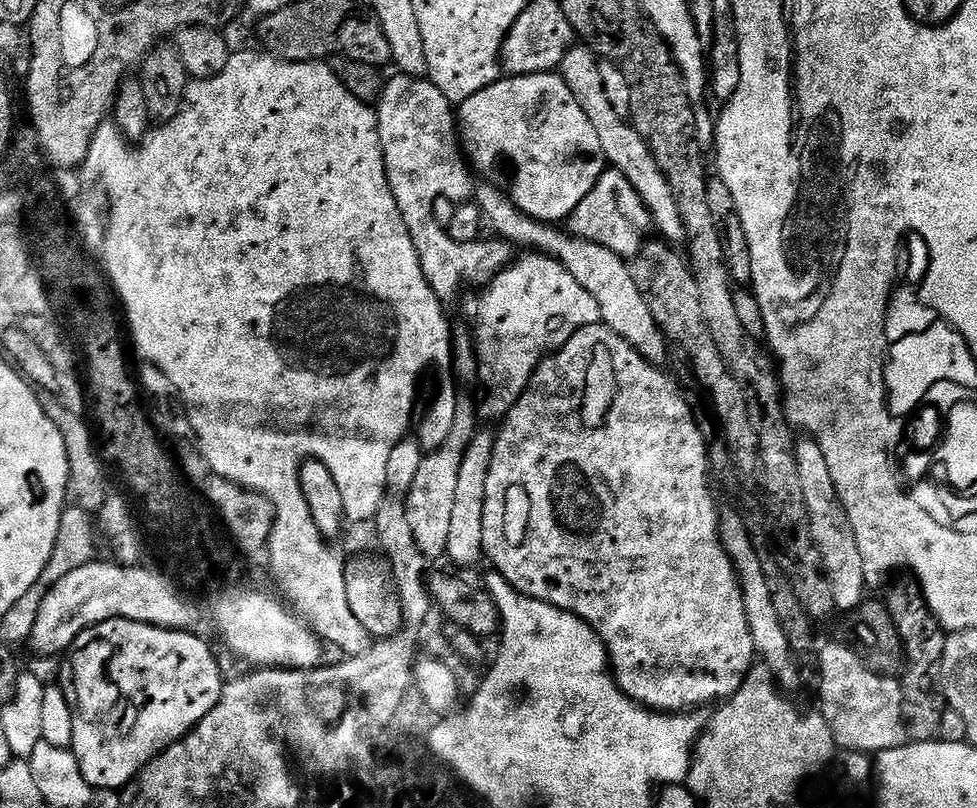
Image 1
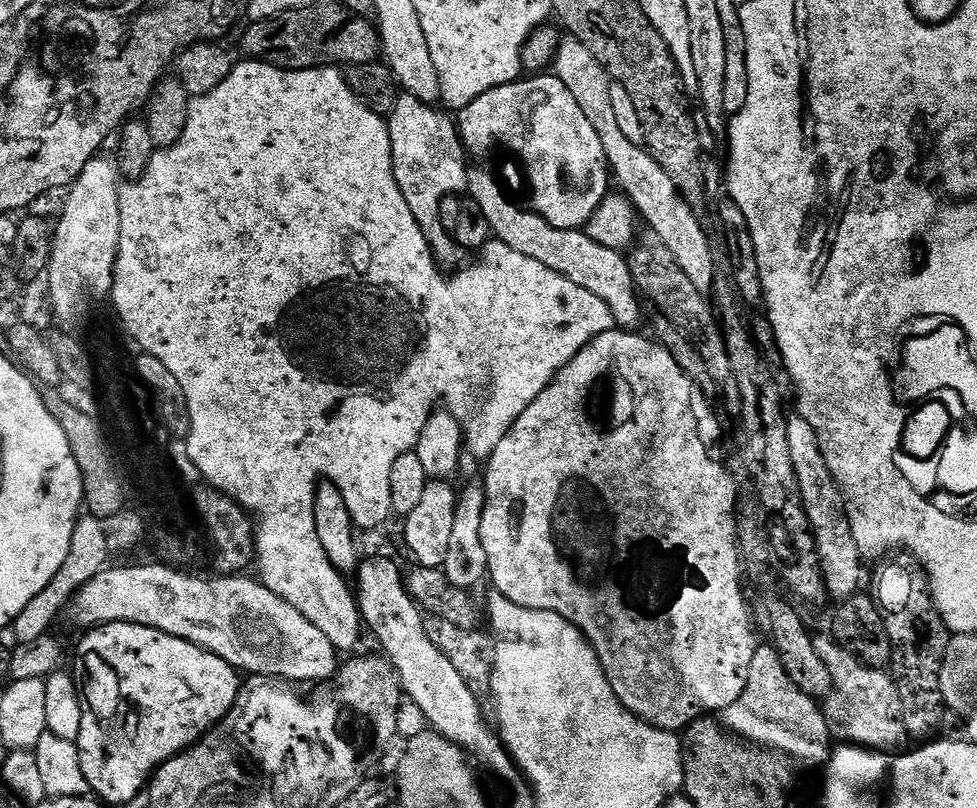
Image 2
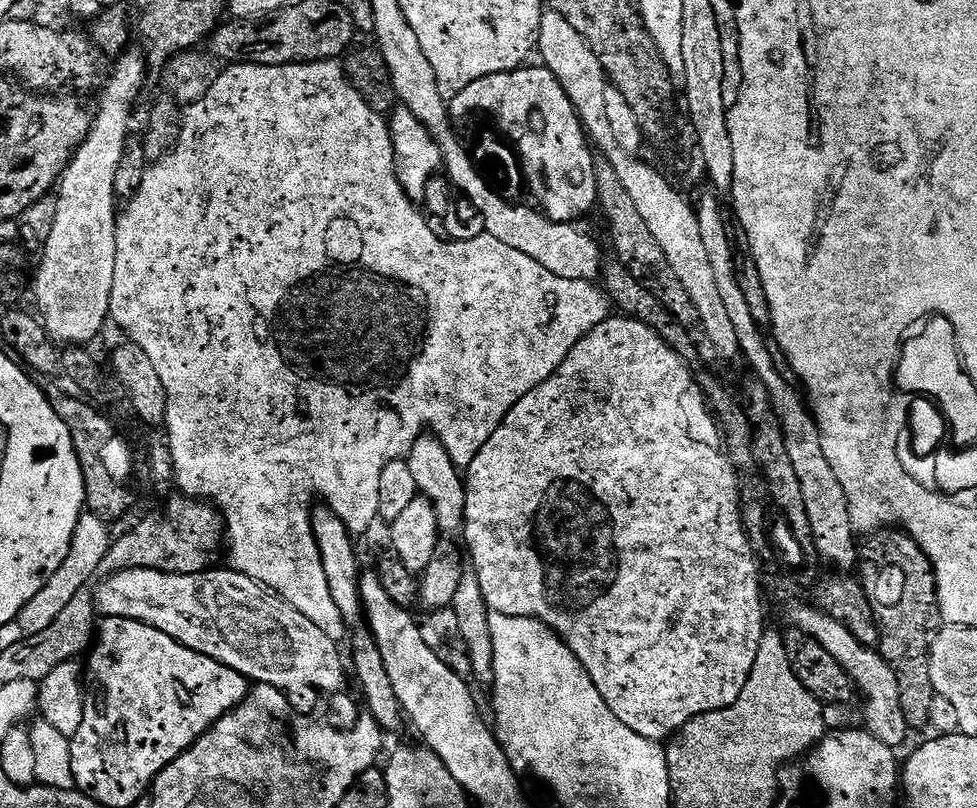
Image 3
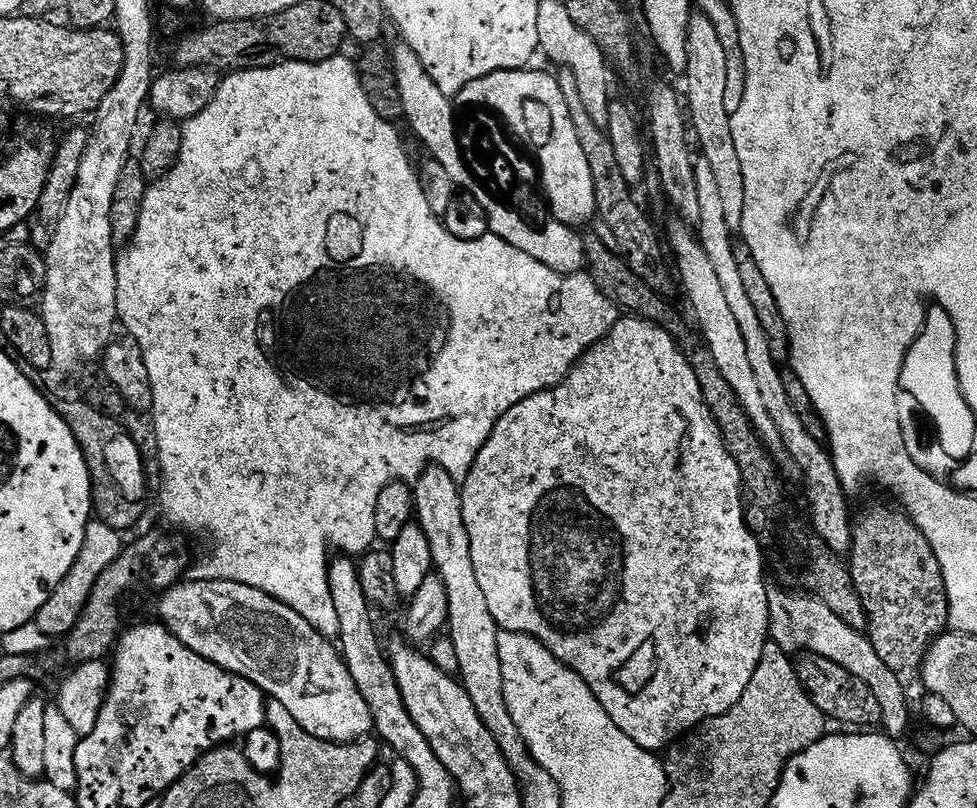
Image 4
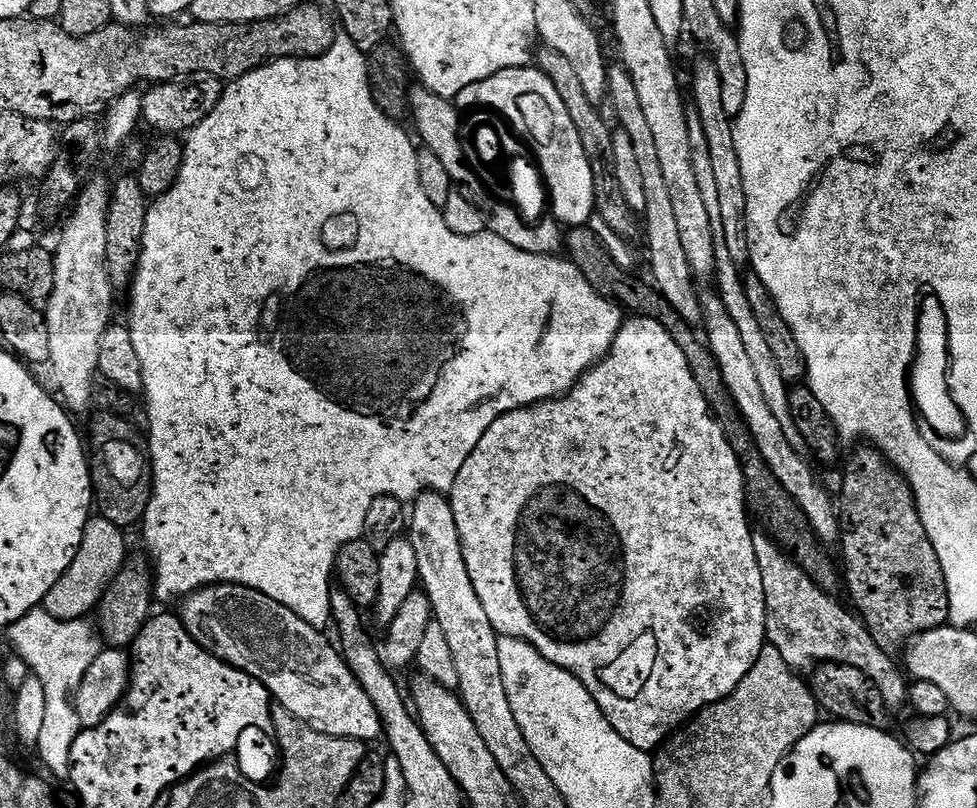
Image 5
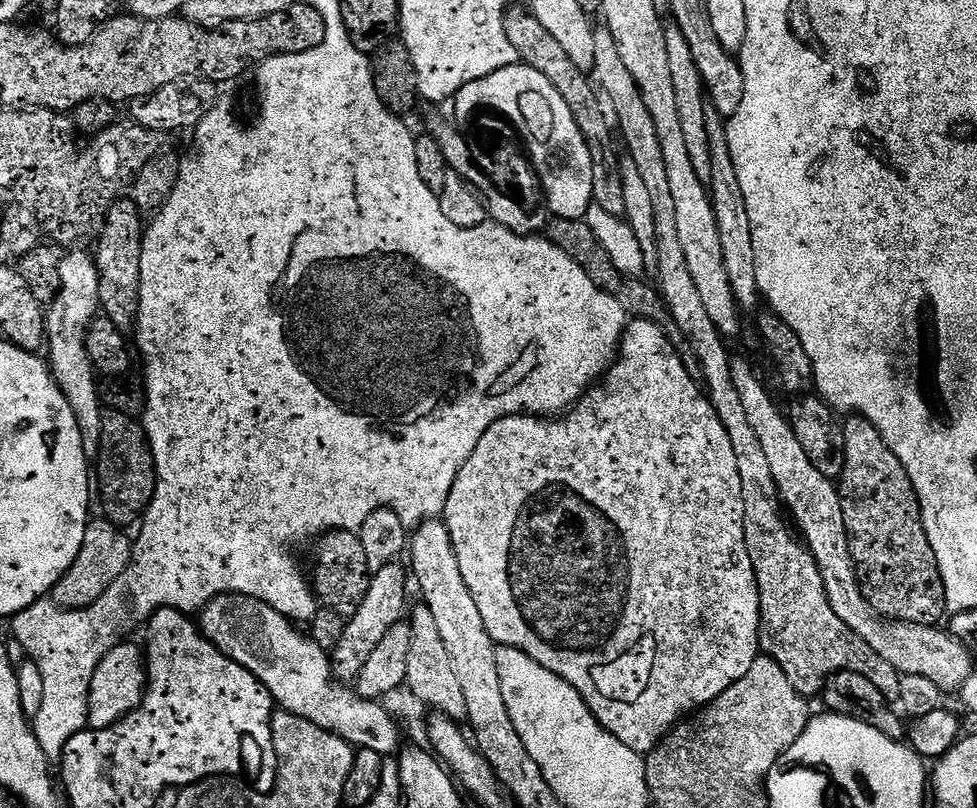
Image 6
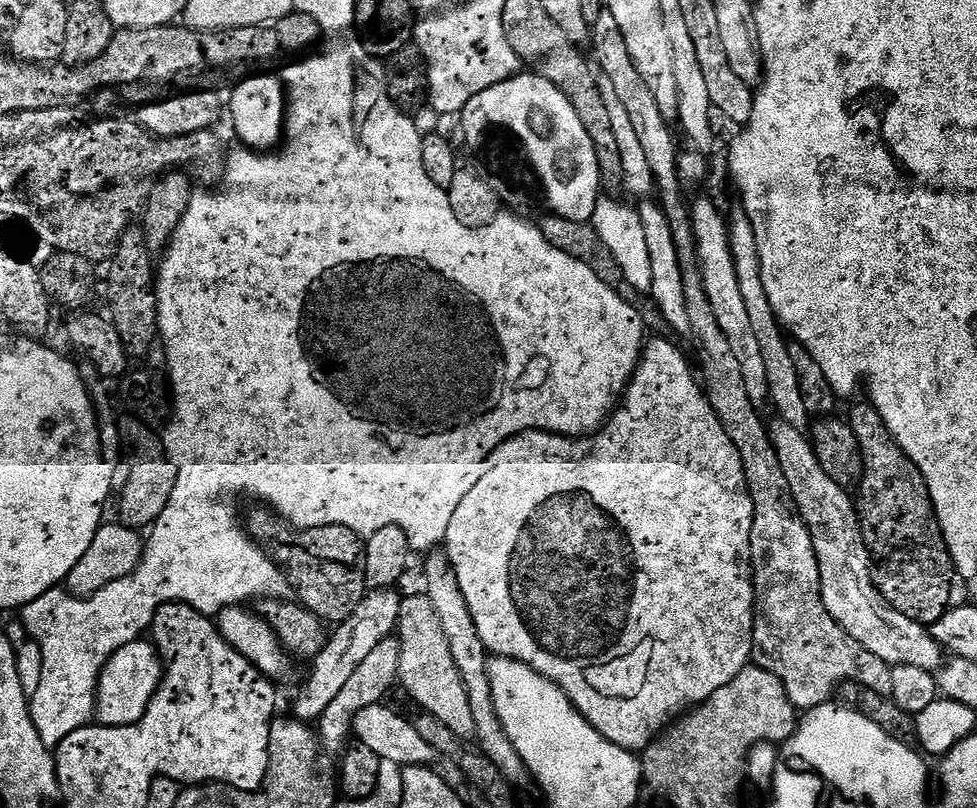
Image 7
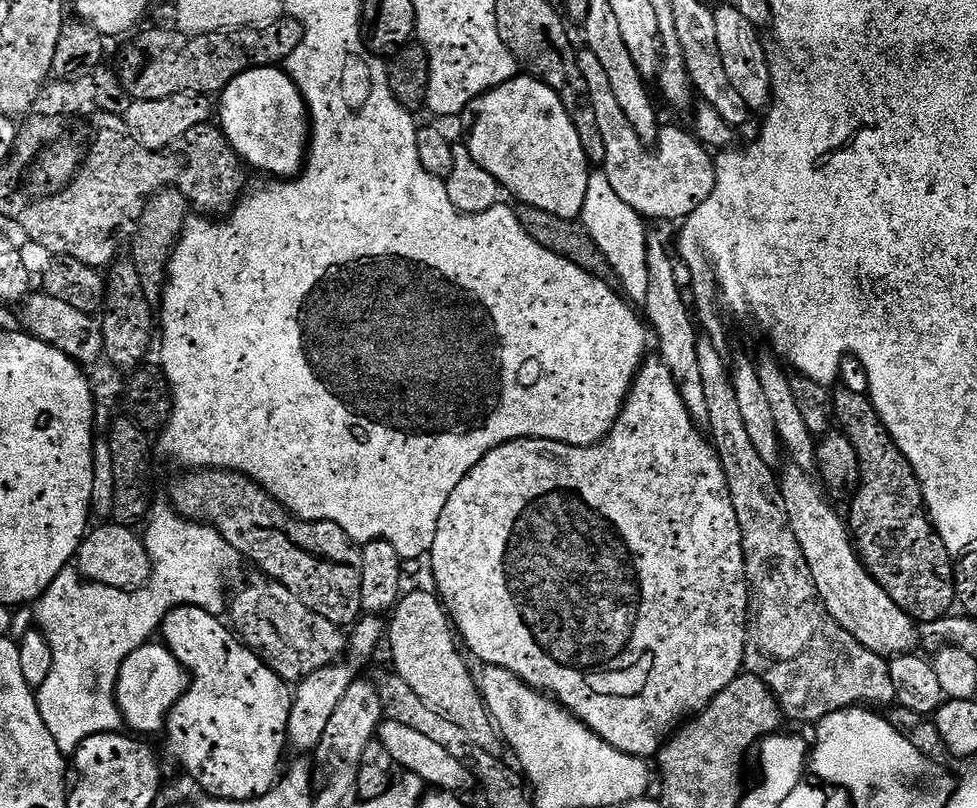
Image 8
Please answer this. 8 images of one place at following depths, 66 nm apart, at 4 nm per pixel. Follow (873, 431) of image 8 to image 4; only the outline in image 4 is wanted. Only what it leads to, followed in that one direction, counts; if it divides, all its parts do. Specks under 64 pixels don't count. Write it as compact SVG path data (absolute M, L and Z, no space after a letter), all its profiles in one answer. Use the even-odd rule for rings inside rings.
M868 508L864 516L855 517L852 526L850 567L852 581L868 615L868 641L874 646L874 650L878 650L878 658L882 658L882 662L886 662L886 666L894 670L894 678L898 678L902 694L906 694L910 702L920 702L926 695L924 658L935 640L945 635L948 628L948 595L946 582L942 578L942 566L926 534L918 530L918 526L907 512L896 508Z

